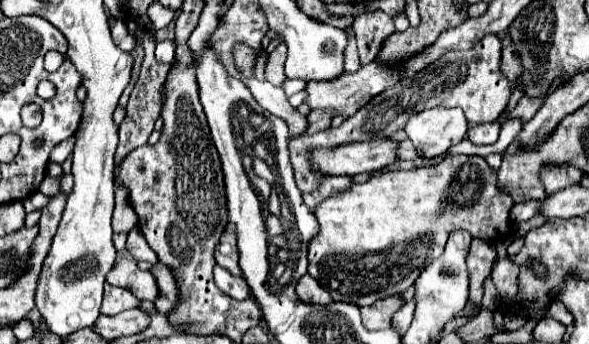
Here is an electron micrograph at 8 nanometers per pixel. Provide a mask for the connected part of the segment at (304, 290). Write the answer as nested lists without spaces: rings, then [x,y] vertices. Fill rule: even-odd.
[[[308,273],[298,281],[296,285],[296,293],[304,303],[330,303],[330,295],[328,291],[324,291],[324,287],[320,287],[320,283],[316,283],[316,279],[312,279]]]

